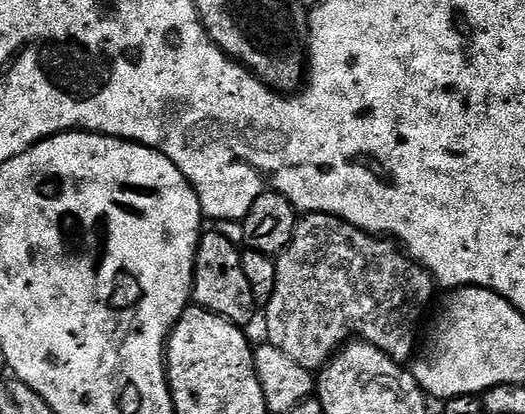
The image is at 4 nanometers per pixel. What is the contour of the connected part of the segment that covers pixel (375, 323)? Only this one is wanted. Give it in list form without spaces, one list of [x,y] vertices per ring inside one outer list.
[[[318,211],[305,213],[298,218],[297,227],[294,229],[294,235],[290,239],[290,243],[282,249],[281,253],[276,256],[277,272],[275,273],[275,293],[271,293],[269,302],[264,304],[263,315],[265,311],[265,331],[267,341],[271,345],[275,345],[275,349],[283,349],[283,353],[287,353],[287,357],[291,357],[291,361],[295,361],[299,365],[303,365],[303,369],[317,373],[321,368],[333,358],[334,354],[341,350],[346,343],[357,340],[362,343],[370,343],[375,345],[375,349],[379,349],[383,353],[387,353],[387,357],[391,357],[402,365],[408,364],[412,360],[415,352],[419,347],[419,335],[417,339],[417,326],[421,323],[421,318],[425,315],[425,310],[429,307],[429,302],[433,299],[433,287],[435,288],[435,280],[421,264],[409,258],[404,250],[396,242],[390,241],[385,237],[376,235],[368,235],[365,231],[360,231],[355,225],[351,225],[347,221],[343,221],[334,215],[324,215]]]

